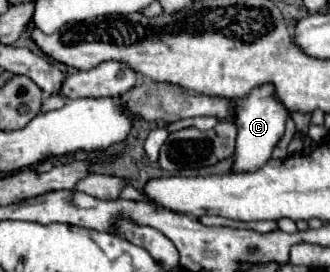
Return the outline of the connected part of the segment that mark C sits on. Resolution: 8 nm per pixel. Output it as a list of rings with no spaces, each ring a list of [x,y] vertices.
[[[264,82],[244,98],[230,100],[230,108],[234,108],[234,124],[238,126],[238,138],[236,138],[236,152],[234,152],[234,166],[232,170],[258,170],[262,164],[270,160],[270,154],[278,140],[284,134],[288,110],[278,100],[276,88],[270,82]]]

